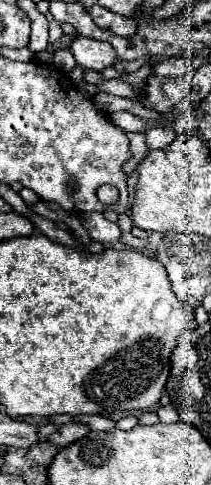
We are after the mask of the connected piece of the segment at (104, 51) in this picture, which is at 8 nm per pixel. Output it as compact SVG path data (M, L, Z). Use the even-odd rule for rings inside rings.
M78 35L72 41L70 51L78 65L82 65L84 69L94 69L94 71L104 71L106 67L112 67L118 59L110 43L102 43L90 37L82 37L82 35Z

